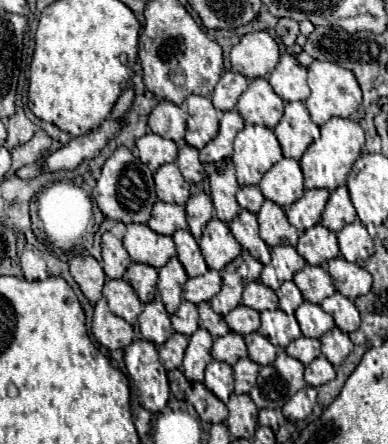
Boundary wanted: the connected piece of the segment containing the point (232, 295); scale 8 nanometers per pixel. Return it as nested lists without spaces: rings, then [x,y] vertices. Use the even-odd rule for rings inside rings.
[[[242,250],[242,254],[222,270],[222,290],[210,300],[214,312],[224,316],[232,308],[236,308],[242,300],[244,286],[252,280],[258,280],[260,272],[262,264],[248,250]]]

